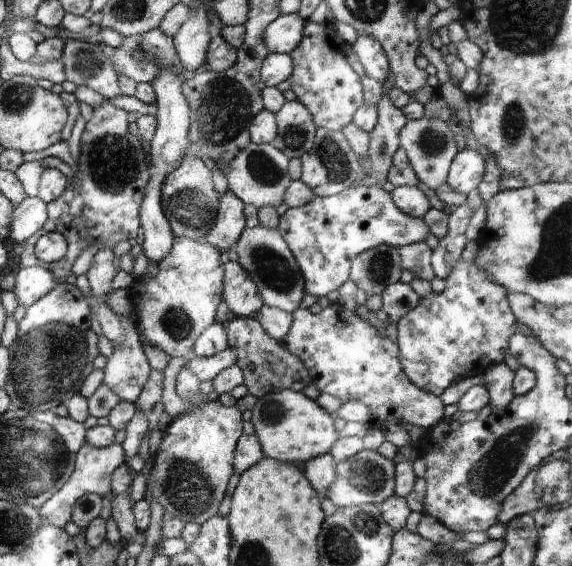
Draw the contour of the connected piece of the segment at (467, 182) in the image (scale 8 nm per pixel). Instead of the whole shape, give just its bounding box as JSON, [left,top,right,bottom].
[447,148,484,195]

